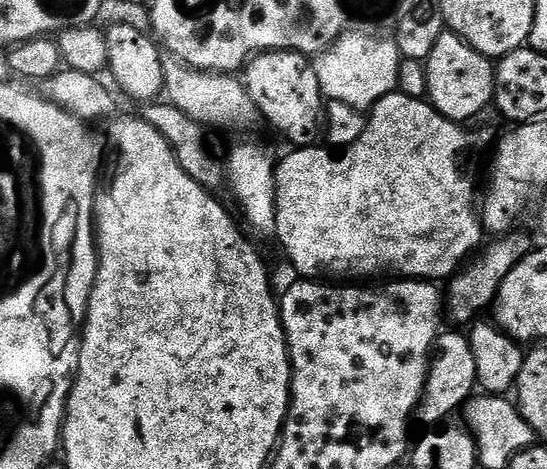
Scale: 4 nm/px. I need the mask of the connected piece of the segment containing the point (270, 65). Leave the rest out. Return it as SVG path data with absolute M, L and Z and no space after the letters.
M271 50L258 54L244 67L243 83L254 104L258 106L262 119L266 123L269 121L287 141L293 142L289 144L297 148L309 148L316 143L313 142L316 138L322 137L323 95L319 88L319 80L313 71L312 61L306 55L298 54L295 50Z

